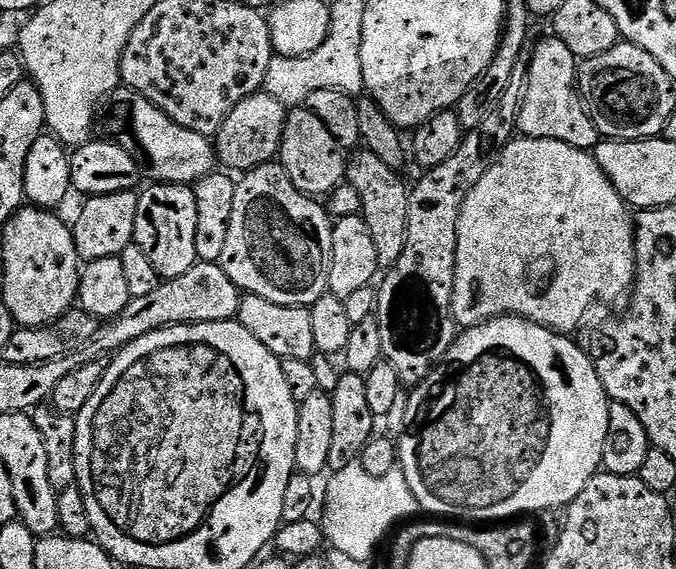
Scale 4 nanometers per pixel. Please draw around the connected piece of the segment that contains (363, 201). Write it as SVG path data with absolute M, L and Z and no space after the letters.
M356 150L346 160L346 184L356 191L360 199L359 211L366 226L370 226L370 238L374 238L374 246L378 250L378 262L381 269L390 270L402 258L402 250L406 250L406 230L408 229L408 193L409 185L404 185L401 173L397 169L386 166L378 154L367 150Z

